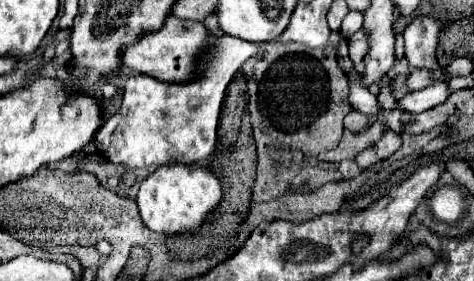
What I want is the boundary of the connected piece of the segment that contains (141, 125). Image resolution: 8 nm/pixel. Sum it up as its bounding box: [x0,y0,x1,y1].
[95,36,259,168]

